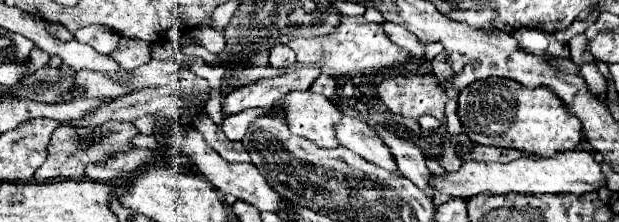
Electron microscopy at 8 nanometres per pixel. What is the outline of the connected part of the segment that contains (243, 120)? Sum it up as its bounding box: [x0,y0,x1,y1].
[222,108,272,142]

